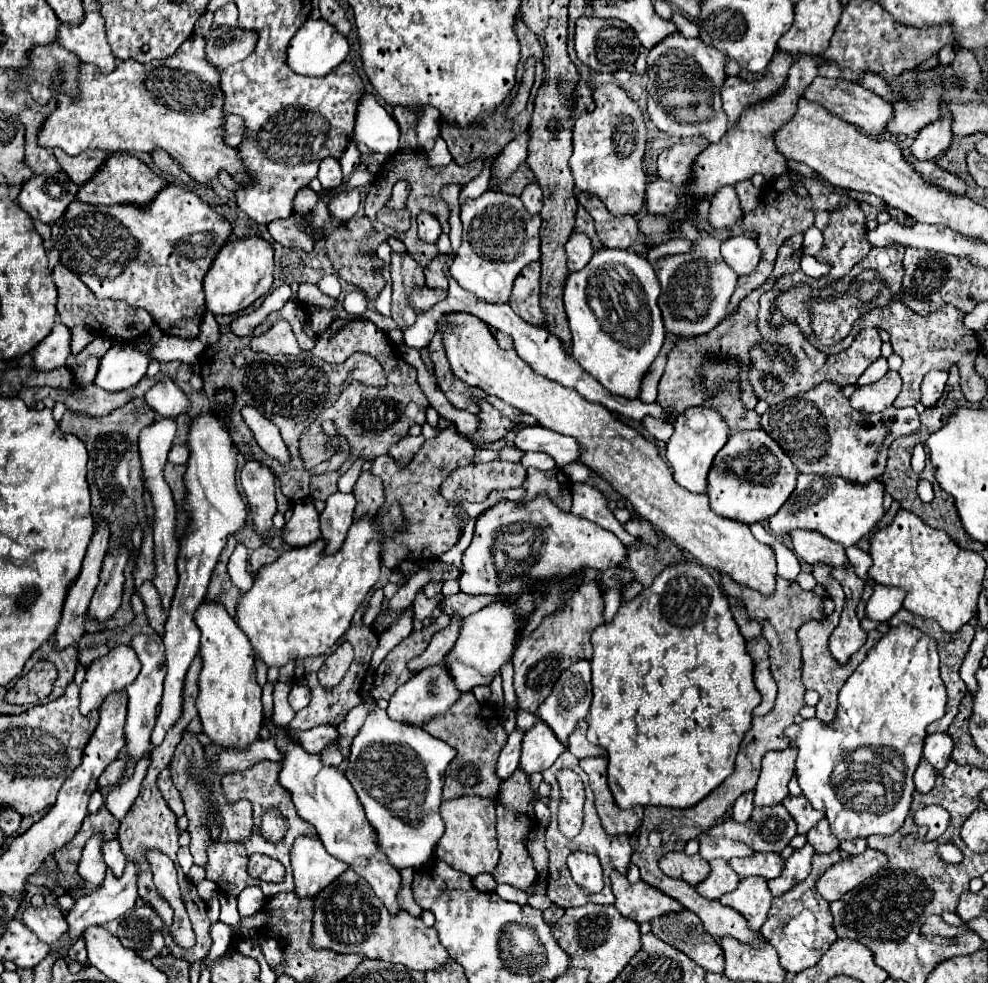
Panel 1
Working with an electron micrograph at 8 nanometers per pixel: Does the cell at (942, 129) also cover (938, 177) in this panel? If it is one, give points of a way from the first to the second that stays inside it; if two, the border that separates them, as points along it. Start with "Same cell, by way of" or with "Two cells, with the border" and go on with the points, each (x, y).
Two cells, with the border (912, 154), (915, 158), (917, 158), (918, 161), (933, 161)

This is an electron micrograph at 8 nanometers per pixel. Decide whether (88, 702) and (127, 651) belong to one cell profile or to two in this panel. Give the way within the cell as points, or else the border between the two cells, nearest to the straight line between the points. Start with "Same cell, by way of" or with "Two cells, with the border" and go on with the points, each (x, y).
Same cell, by way of (91, 698), (114, 675)

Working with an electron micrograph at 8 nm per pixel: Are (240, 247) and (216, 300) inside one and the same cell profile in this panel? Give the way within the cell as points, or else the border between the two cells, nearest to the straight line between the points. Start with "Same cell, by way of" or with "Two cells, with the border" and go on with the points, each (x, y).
Same cell, by way of (245, 287)

